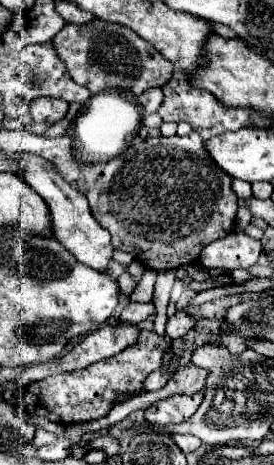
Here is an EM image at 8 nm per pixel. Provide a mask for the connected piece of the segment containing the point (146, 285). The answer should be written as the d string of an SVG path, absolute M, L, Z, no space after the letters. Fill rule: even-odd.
M146 269L144 275L130 296L132 302L149 302L152 300L157 272Z

